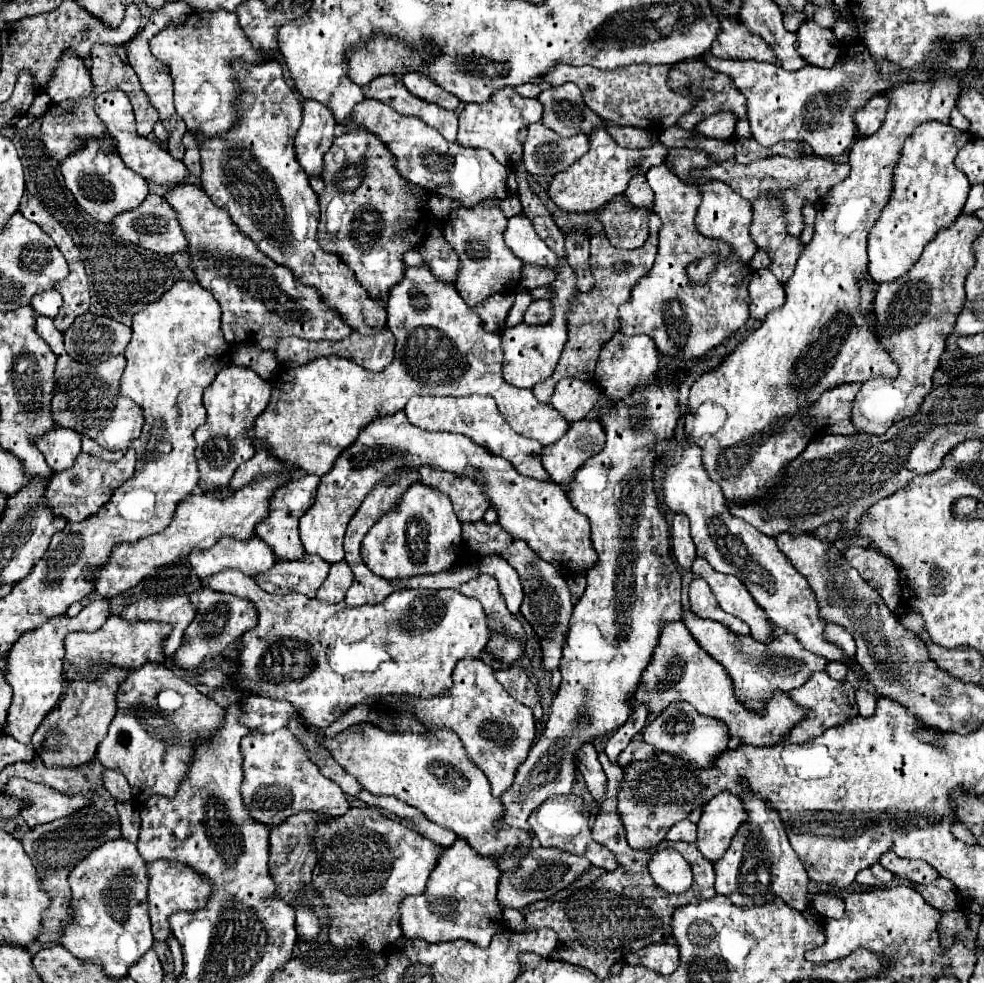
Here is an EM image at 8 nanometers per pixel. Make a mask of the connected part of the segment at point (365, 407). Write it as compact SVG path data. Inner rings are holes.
M408 266L402 282L398 282L386 300L388 310L388 328L396 336L396 360L378 374L362 370L356 362L326 356L316 358L298 368L288 368L278 374L272 388L272 400L268 408L256 418L254 430L258 440L262 440L272 454L282 462L300 468L308 474L324 476L334 466L342 450L346 450L360 434L360 430L370 424L374 418L394 414L406 406L412 396L470 396L470 394L488 394L496 400L504 420L526 438L538 440L542 446L554 444L562 434L566 434L570 422L566 422L552 406L542 404L534 398L530 390L514 388L502 378L502 348L500 334L486 332L482 320L474 310L466 306L456 288L448 282L438 280L428 266Z

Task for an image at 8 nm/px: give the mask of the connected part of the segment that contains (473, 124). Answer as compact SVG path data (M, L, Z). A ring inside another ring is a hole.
M504 88L486 104L466 104L460 112L460 128L456 136L456 144L464 148L484 148L504 166L518 166L522 160L522 146L518 144L518 130L528 126L530 122L542 120L542 104L538 100L526 100L514 92L514 88Z

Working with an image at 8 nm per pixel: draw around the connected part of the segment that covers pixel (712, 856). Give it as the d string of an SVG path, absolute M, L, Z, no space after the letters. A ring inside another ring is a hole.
M722 792L714 796L706 806L704 814L698 822L698 850L702 856L714 864L718 862L724 852L728 850L732 838L736 836L738 828L748 820L748 814L742 806L742 802L730 794Z

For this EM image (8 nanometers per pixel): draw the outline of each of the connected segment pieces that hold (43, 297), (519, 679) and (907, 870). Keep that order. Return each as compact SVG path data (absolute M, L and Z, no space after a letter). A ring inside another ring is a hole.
M48 290L44 294L36 294L32 298L32 308L44 316L54 318L62 306L62 296L56 290Z
M510 666L506 670L498 670L494 676L514 700L518 700L520 704L524 704L532 710L536 722L542 720L542 706L540 706L538 692L522 668Z
M886 852L880 858L880 864L890 870L892 874L900 876L900 878L908 878L910 882L918 882L918 884L928 884L934 882L938 878L938 872L924 860L904 860L898 858L894 852Z

